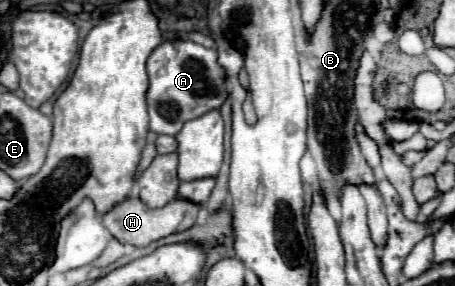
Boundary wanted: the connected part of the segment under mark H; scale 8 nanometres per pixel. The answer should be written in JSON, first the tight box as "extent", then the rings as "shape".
{"extent":[102,198,200,246],"shape":[[[126,198],[126,200],[118,202],[114,208],[110,208],[104,214],[102,222],[112,232],[112,236],[116,240],[120,240],[122,244],[148,246],[148,244],[164,238],[164,236],[192,228],[196,218],[198,218],[198,212],[200,212],[200,204],[194,204],[194,202],[184,200],[184,198],[176,198],[174,202],[168,202],[162,208],[148,208],[140,198]]]}

